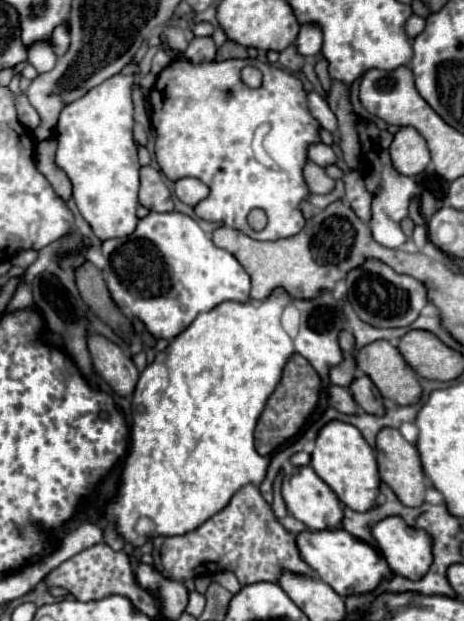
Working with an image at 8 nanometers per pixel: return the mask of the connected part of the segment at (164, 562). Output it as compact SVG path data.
M251 484L235 492L229 506L209 518L197 530L173 538L155 538L153 546L155 570L171 580L213 576L217 570L231 570L245 586L263 580L277 582L281 570L291 570L297 574L311 572L311 568L299 558L295 536L275 520L271 506Z

